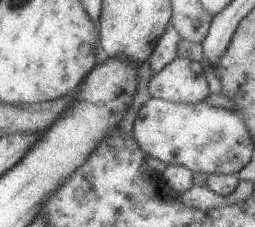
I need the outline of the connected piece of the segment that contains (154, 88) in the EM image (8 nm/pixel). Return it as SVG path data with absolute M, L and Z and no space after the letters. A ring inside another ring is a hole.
M176 56L151 76L146 88L150 97L184 104L195 104L210 94L202 66Z

